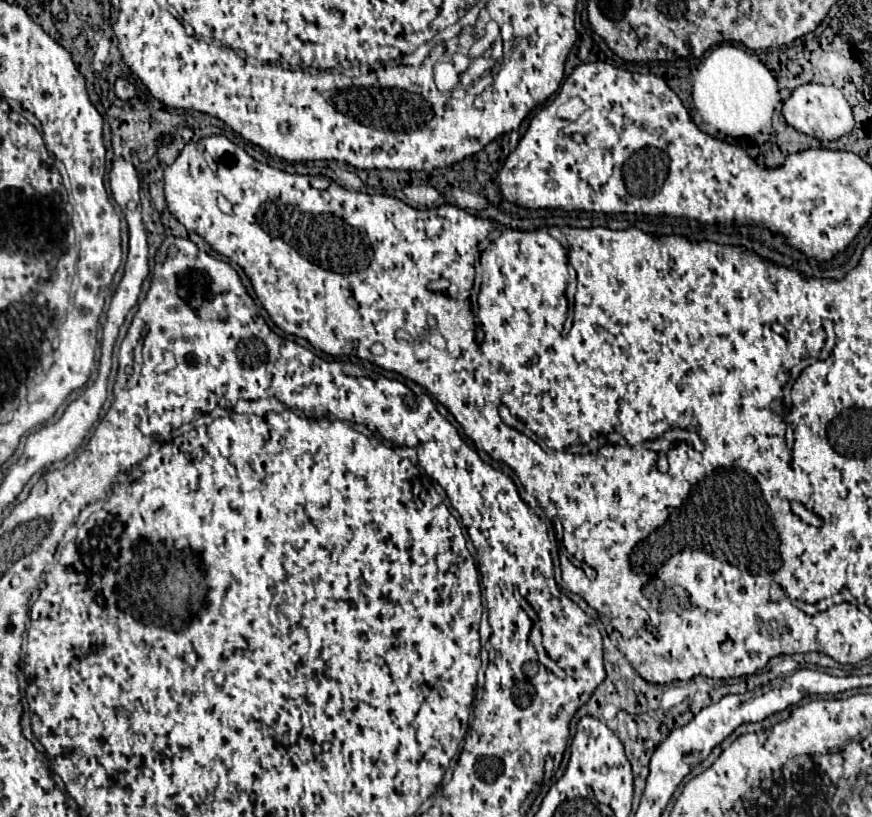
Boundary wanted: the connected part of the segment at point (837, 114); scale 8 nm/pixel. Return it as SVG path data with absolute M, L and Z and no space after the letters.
M804 84L792 92L792 96L784 102L784 118L790 126L796 130L820 138L820 140L836 140L844 134L848 134L854 128L854 118L850 104L842 96L842 92L834 86L824 86L824 84Z

